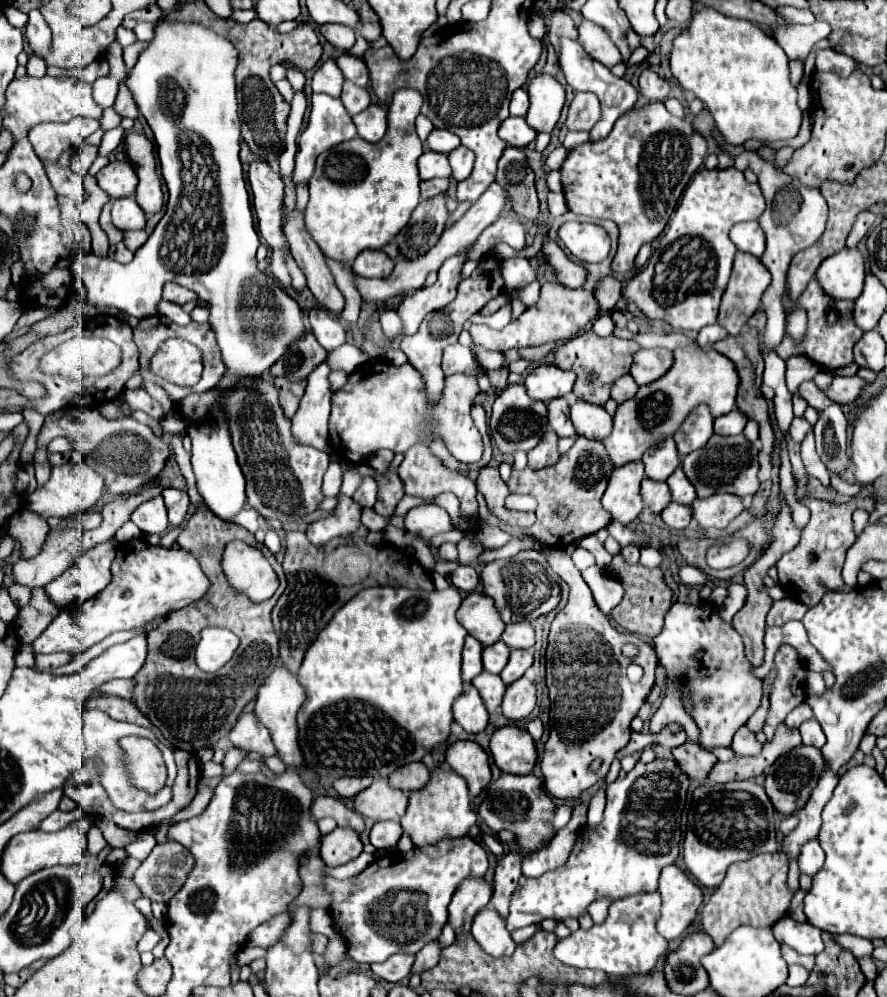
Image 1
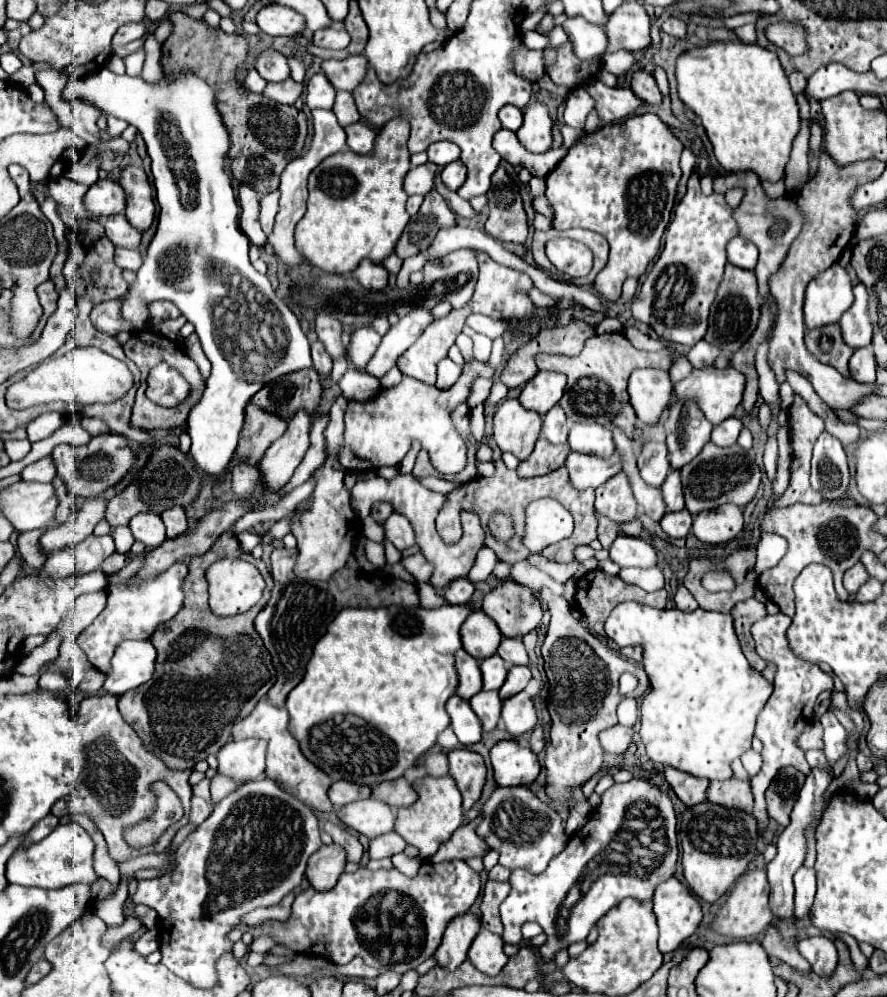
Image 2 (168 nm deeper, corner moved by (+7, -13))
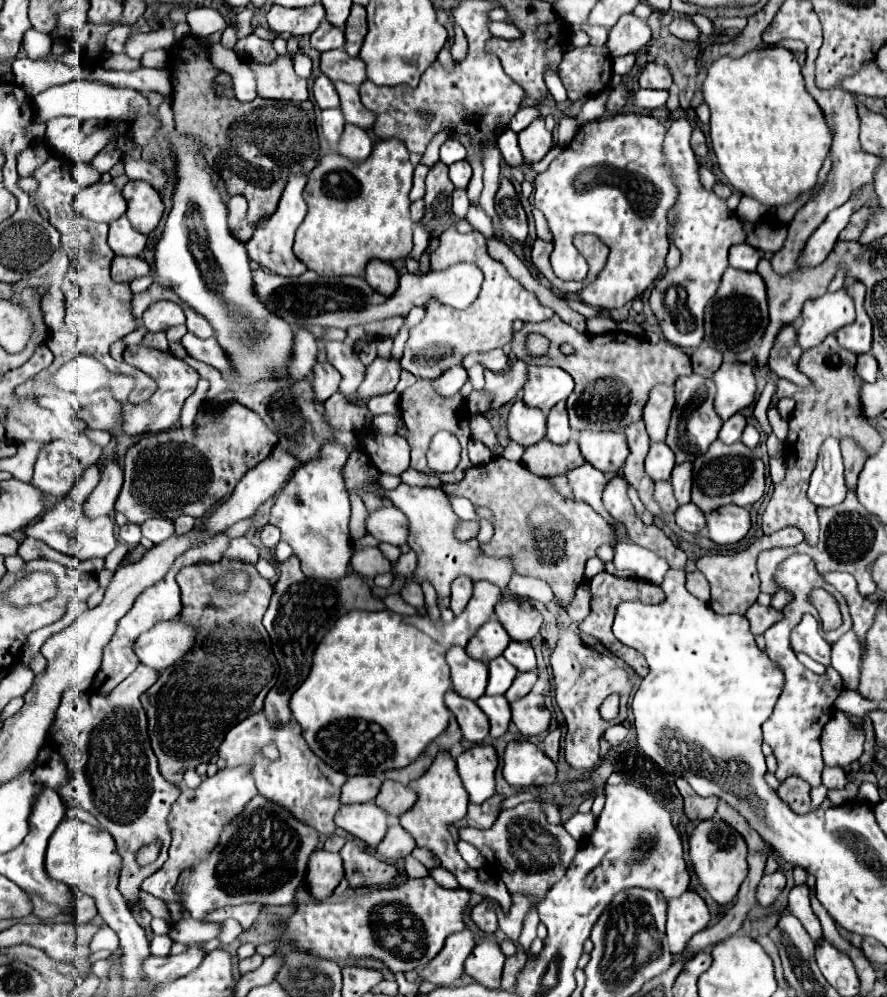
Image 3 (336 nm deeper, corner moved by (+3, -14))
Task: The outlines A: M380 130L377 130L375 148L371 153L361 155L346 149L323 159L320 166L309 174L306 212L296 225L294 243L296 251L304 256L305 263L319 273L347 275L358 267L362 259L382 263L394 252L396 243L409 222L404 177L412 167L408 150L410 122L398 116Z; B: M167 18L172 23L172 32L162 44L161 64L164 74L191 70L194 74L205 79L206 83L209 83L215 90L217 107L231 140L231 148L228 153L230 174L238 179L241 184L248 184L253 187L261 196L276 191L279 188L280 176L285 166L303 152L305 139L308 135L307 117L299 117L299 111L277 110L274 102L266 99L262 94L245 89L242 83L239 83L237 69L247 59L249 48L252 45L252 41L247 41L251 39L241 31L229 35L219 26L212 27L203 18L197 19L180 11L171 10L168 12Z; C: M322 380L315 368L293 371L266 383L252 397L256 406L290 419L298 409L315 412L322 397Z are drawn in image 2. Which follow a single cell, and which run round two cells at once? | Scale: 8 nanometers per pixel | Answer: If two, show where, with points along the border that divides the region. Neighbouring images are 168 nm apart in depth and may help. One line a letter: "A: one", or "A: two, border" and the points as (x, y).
A: one
B: one
C: one

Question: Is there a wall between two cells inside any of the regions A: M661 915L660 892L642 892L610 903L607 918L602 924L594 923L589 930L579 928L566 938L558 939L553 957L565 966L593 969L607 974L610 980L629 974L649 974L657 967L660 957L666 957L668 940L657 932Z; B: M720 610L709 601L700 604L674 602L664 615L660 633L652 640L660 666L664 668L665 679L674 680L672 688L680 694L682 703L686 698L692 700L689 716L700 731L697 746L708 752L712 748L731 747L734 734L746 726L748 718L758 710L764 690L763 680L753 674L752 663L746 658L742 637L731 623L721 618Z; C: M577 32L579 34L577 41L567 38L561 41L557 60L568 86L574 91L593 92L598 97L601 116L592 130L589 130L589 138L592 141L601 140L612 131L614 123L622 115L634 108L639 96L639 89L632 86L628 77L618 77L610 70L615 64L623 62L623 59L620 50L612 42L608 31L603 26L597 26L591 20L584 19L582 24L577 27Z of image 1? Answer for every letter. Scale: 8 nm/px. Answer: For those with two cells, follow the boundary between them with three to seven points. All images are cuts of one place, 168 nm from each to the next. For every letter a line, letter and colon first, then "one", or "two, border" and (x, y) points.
A: one
B: one
C: two, border (578, 40), (579, 44), (594, 59), (610, 68)

